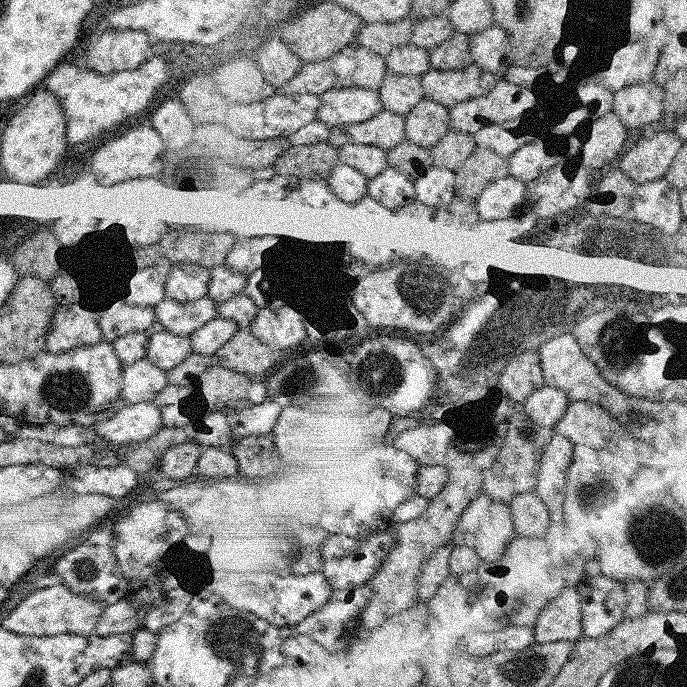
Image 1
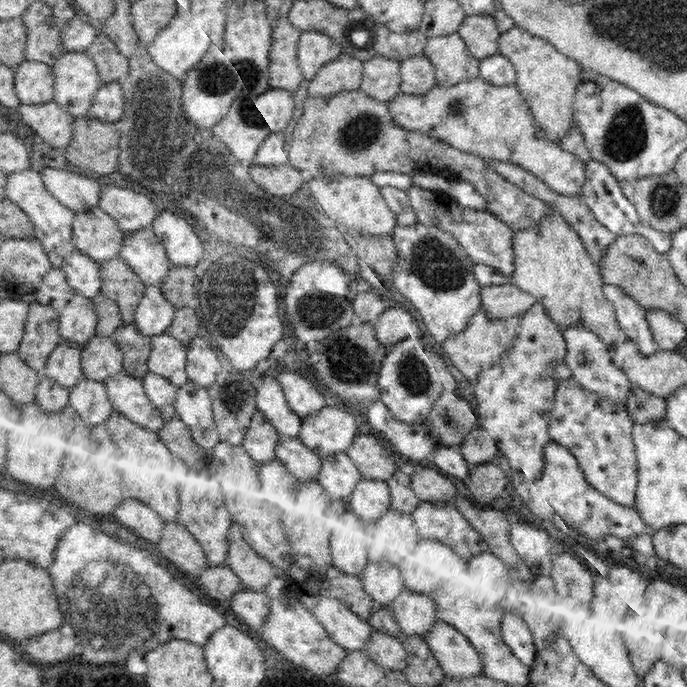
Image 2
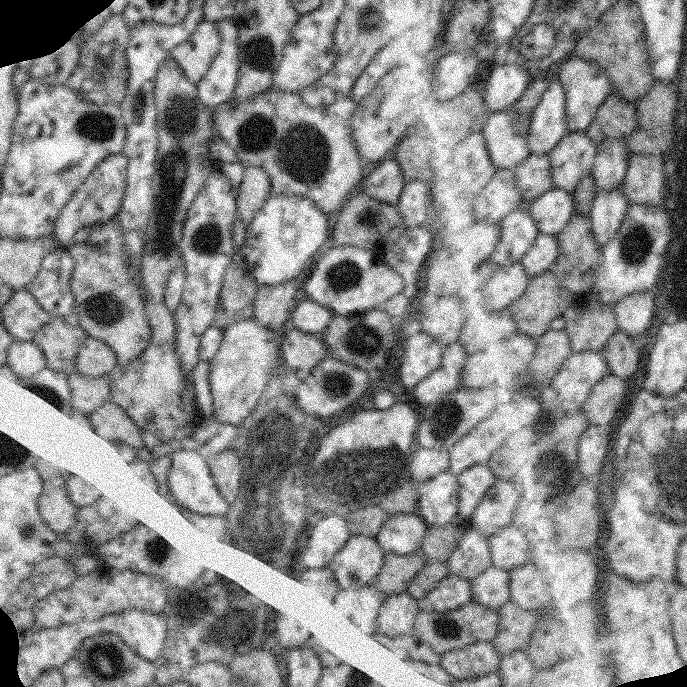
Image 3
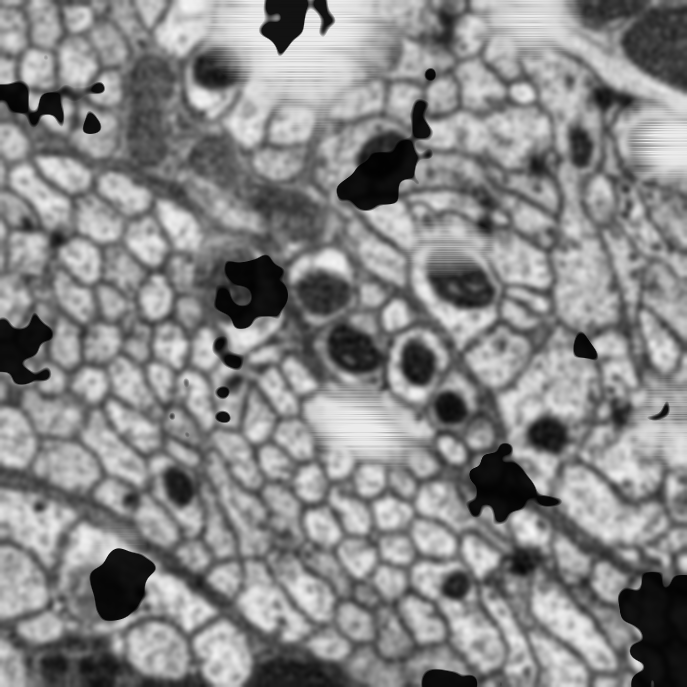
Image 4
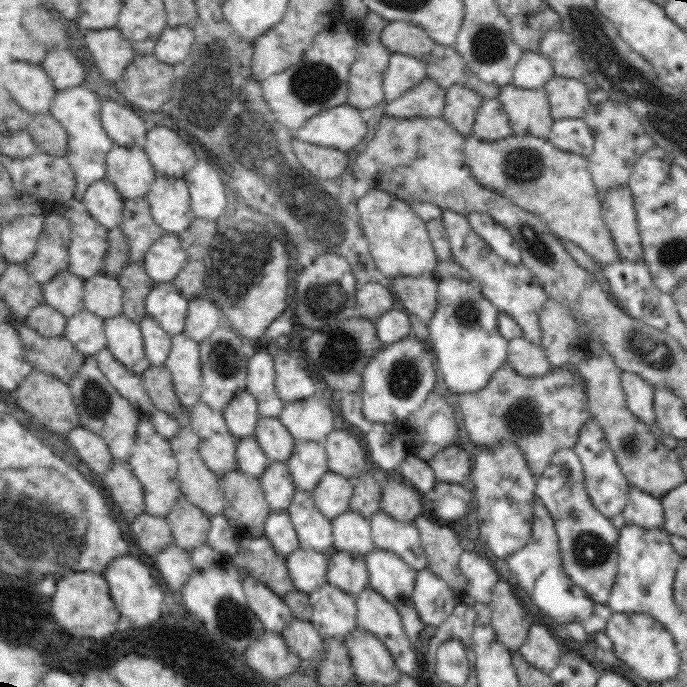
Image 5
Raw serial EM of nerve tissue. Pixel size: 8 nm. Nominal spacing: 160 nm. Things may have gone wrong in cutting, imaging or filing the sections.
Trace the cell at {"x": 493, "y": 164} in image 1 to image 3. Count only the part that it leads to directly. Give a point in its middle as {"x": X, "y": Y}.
{"x": 395, "y": 571}

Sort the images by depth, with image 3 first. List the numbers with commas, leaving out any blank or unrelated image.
3, 5, 2, 4, 1

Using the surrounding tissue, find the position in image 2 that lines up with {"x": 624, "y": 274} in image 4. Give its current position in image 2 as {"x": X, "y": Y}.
{"x": 602, "y": 256}

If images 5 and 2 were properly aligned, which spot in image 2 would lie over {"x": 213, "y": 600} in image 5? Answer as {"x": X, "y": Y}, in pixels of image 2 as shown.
{"x": 300, "y": 642}

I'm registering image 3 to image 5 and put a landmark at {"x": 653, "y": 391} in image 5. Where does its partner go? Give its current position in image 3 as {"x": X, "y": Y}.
{"x": 204, "y": 63}

